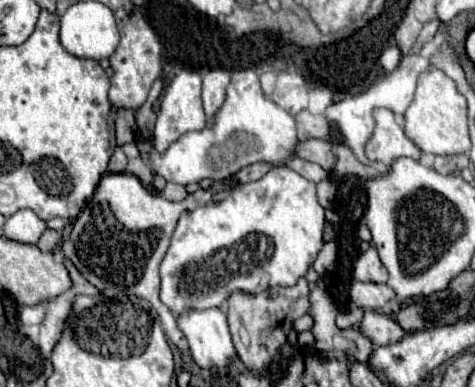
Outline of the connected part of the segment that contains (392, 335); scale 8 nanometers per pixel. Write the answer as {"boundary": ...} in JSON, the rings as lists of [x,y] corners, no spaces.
{"boundary":[[[367,310],[359,322],[359,332],[369,338],[373,344],[379,346],[387,346],[397,342],[397,338],[403,338],[405,332],[401,330],[401,326],[397,326],[397,322],[393,322],[391,316],[381,314],[381,312],[373,312]]]}

